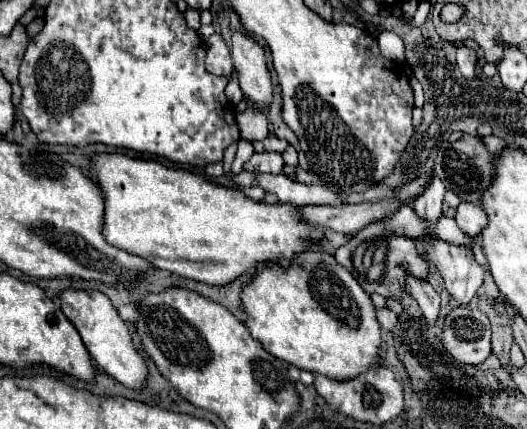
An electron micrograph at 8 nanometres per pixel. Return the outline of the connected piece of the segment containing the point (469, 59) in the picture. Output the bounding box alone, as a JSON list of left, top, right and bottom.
[457,45,477,79]

